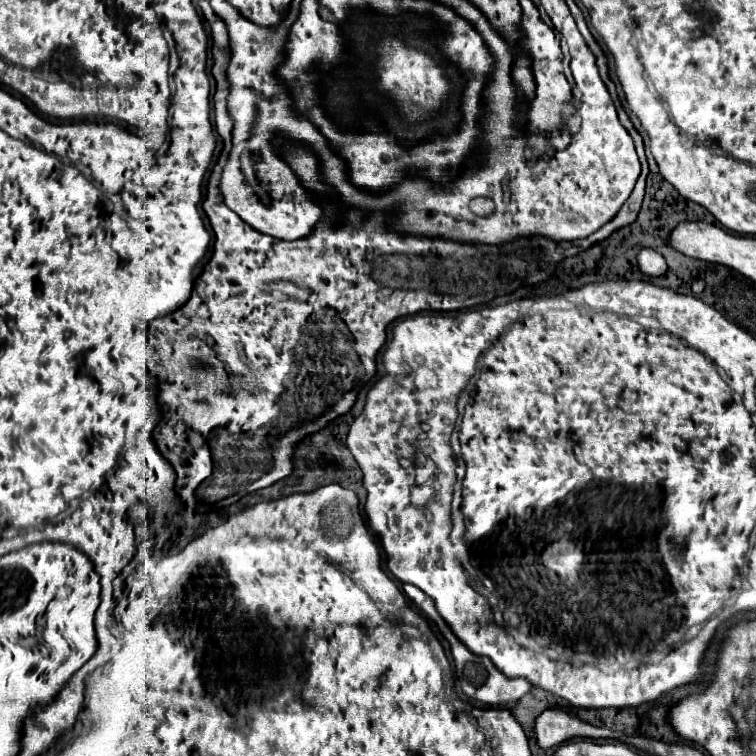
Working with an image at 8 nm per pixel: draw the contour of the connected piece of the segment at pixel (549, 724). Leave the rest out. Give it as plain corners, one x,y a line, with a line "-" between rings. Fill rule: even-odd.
544,710
536,718
536,740
540,748
554,748
562,742
574,740
574,738
614,738
614,732
608,728
596,728
592,724
582,722
576,716
570,716
564,710

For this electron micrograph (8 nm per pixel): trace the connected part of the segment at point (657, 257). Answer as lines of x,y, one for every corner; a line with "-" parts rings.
644,248
638,254
638,266
646,276
662,276
666,272
666,260
656,250

